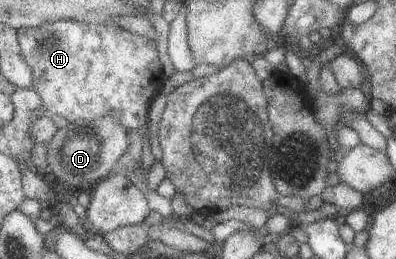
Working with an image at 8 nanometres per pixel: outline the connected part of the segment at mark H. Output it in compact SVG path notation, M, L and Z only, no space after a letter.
M72 20L46 22L42 27L19 29L18 40L35 73L34 91L42 97L51 114L62 116L68 123L112 116L130 130L132 145L121 159L125 175L145 193L151 210L173 221L176 214L172 201L151 191L147 173L141 174L138 167L145 145L141 139L145 117L167 81L157 43L119 27L113 20L99 26Z

